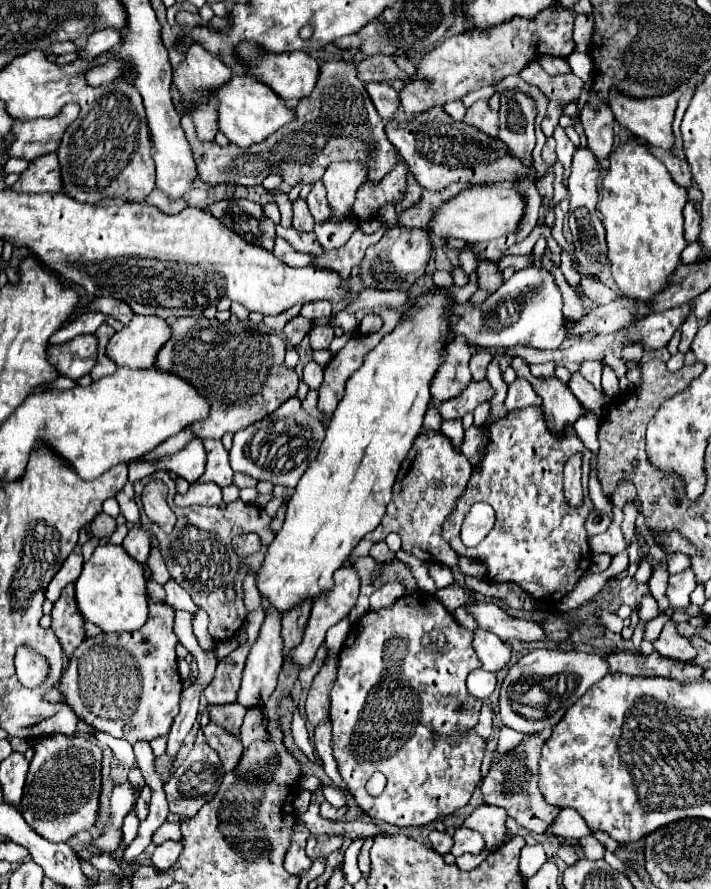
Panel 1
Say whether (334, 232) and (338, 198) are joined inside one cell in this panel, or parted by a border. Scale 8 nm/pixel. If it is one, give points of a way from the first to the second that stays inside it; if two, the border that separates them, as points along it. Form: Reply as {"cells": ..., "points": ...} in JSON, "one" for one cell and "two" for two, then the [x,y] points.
{"cells":"two","points":[[330,220],[332,222],[338,223],[351,215]]}

